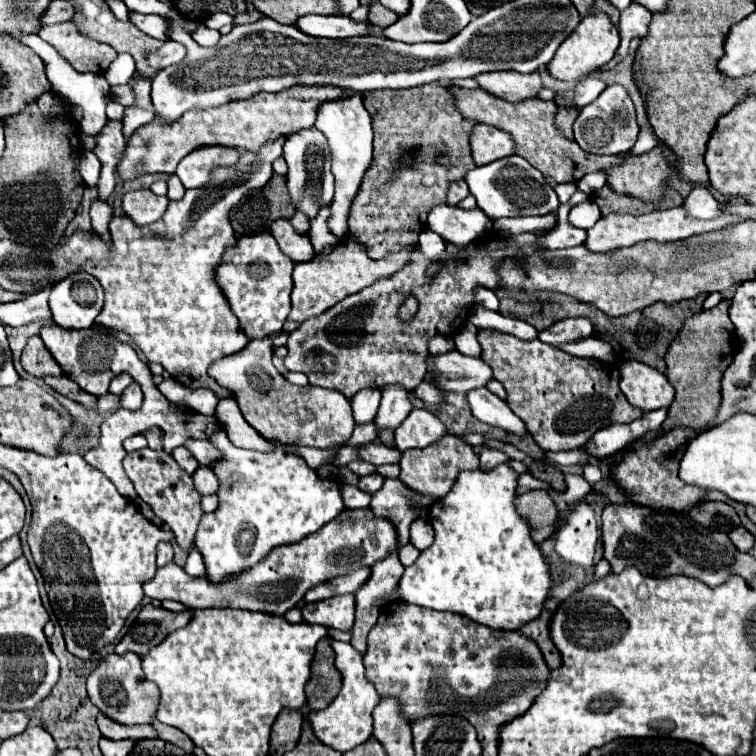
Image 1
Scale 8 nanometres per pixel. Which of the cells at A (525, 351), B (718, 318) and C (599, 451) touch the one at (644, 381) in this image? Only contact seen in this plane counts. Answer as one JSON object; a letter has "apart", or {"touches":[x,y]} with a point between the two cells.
{"A":{"touches":[623,392]},"B":{"touches":[673,388]},"C":{"touches":[655,410]}}

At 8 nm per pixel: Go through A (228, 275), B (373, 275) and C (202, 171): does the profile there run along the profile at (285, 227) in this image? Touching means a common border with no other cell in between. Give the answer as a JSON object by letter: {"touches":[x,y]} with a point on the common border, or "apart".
{"A":{"touches":[279,247]},"B":{"touches":[305,261]},"C":"apart"}

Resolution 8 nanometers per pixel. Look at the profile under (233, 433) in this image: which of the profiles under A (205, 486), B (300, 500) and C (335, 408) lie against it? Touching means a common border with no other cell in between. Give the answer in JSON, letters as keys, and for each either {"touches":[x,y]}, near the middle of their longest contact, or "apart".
{"A":"apart","B":{"touches":[246,448]},"C":{"touches":[247,421]}}

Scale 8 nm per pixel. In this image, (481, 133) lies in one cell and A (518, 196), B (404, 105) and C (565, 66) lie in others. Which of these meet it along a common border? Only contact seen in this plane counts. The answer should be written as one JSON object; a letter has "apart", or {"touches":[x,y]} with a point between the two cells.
{"A":{"touches":[495,160]},"B":{"touches":[470,147]},"C":"apart"}

